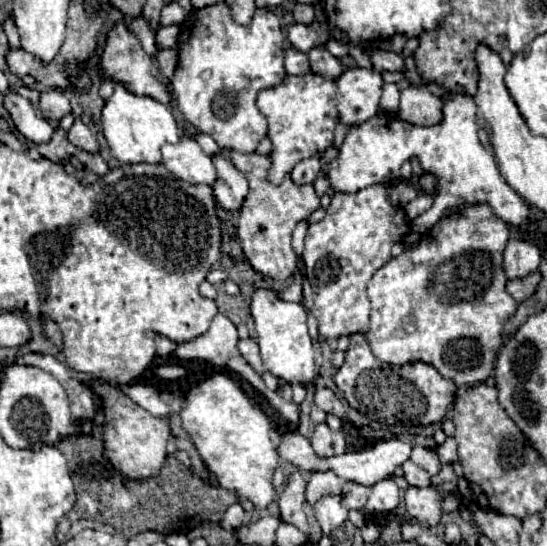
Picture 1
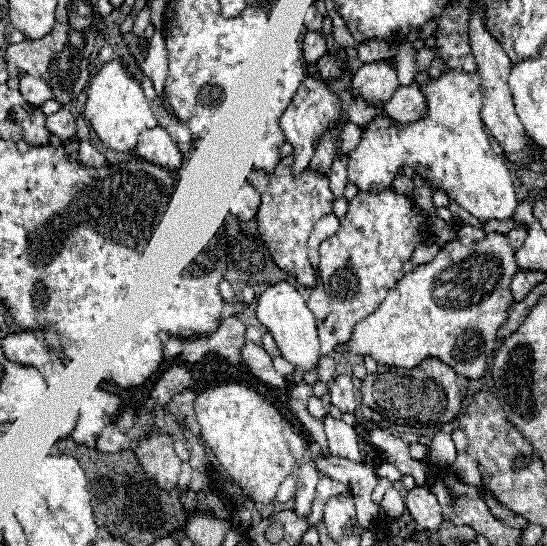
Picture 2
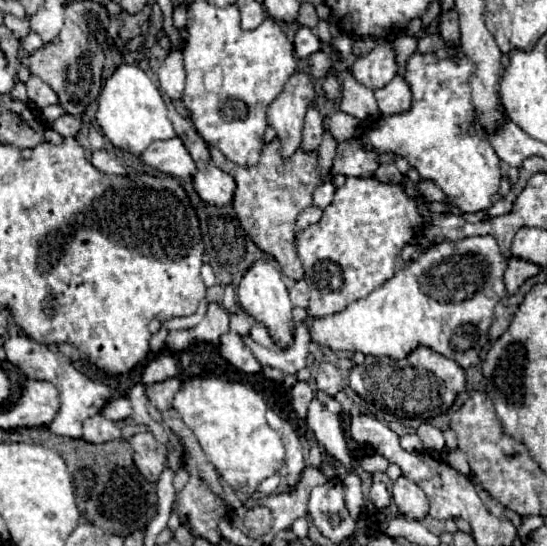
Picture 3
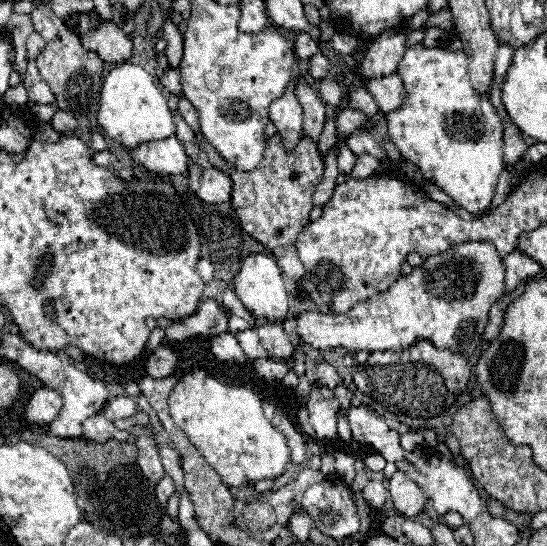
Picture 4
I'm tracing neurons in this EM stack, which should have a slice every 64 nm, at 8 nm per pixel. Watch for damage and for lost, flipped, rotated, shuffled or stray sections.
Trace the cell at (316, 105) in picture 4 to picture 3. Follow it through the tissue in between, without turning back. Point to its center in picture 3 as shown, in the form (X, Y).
(313, 132)

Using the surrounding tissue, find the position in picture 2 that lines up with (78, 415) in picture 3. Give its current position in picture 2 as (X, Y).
(94, 425)

